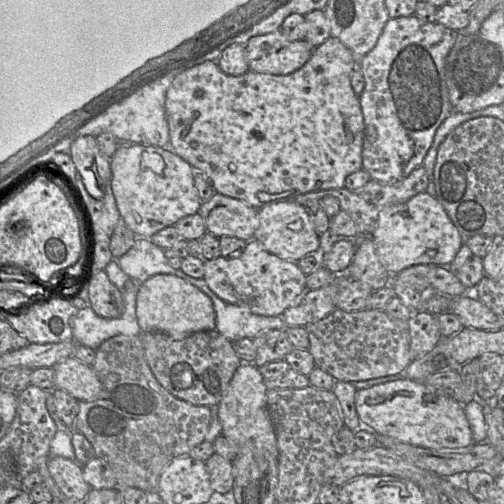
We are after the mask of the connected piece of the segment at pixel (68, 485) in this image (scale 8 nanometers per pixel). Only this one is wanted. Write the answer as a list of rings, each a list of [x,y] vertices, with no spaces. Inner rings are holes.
[[[49,458],[48,469],[60,491],[72,503],[81,503],[92,489],[84,480],[83,466],[68,458]]]

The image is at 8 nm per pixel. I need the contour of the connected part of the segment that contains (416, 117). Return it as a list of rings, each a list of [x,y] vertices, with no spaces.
[[[414,15],[408,17],[389,18],[374,48],[366,54],[360,62],[358,69],[365,81],[363,92],[359,95],[360,106],[364,119],[364,137],[362,145],[362,169],[366,171],[371,180],[382,184],[392,184],[405,179],[414,169],[423,166],[425,156],[431,147],[434,135],[440,124],[452,113],[453,109],[449,100],[449,91],[446,84],[445,65],[447,56],[460,35],[442,24],[422,22]]]

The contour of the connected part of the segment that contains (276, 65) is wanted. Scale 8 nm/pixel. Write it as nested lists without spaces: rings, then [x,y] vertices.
[[[280,31],[252,37],[245,44],[249,72],[278,76],[300,69],[313,49],[305,40],[288,40]]]

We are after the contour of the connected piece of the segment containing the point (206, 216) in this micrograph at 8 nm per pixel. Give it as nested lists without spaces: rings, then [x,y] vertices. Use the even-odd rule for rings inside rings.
[[[215,193],[201,204],[198,214],[204,220],[207,232],[216,237],[236,237],[247,242],[255,240],[258,211],[245,202]]]

